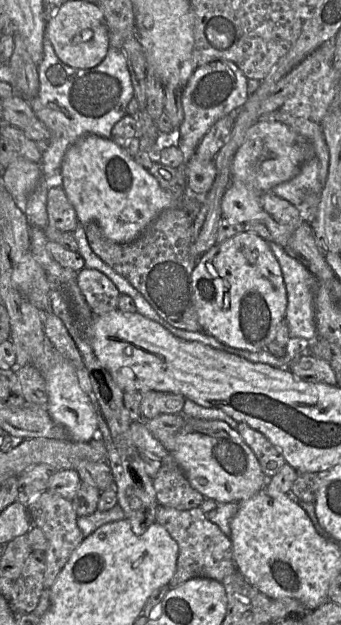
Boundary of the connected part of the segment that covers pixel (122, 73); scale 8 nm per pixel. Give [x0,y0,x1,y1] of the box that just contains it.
[29,36,134,178]

